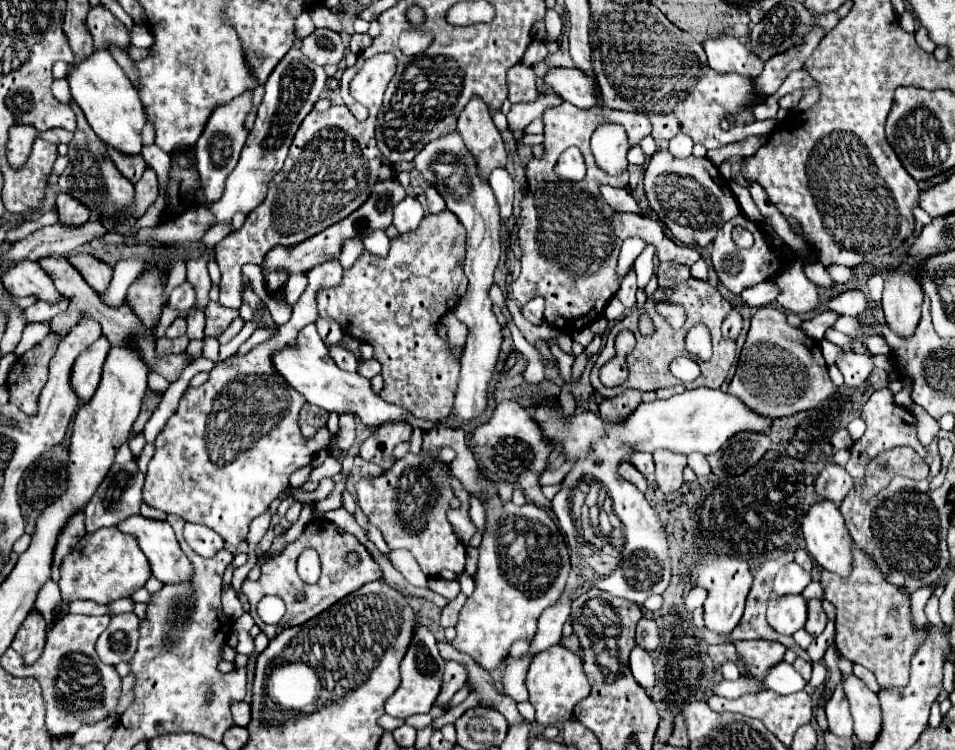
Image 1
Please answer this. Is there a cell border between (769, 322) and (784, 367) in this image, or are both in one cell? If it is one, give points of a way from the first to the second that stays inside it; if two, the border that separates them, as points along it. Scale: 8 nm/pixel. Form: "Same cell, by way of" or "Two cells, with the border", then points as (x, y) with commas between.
Same cell, by way of (793, 355)

